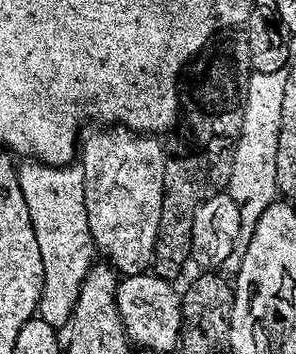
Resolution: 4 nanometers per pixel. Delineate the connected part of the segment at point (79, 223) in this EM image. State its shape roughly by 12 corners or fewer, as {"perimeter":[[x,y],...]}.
{"perimeter":[[18,168],[44,262],[37,315],[70,323],[96,260],[81,179]]}

